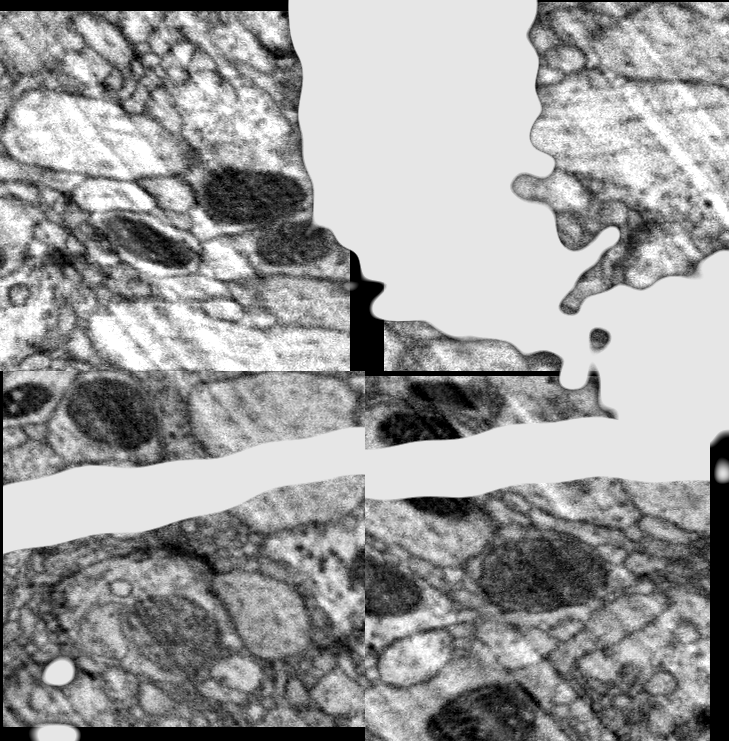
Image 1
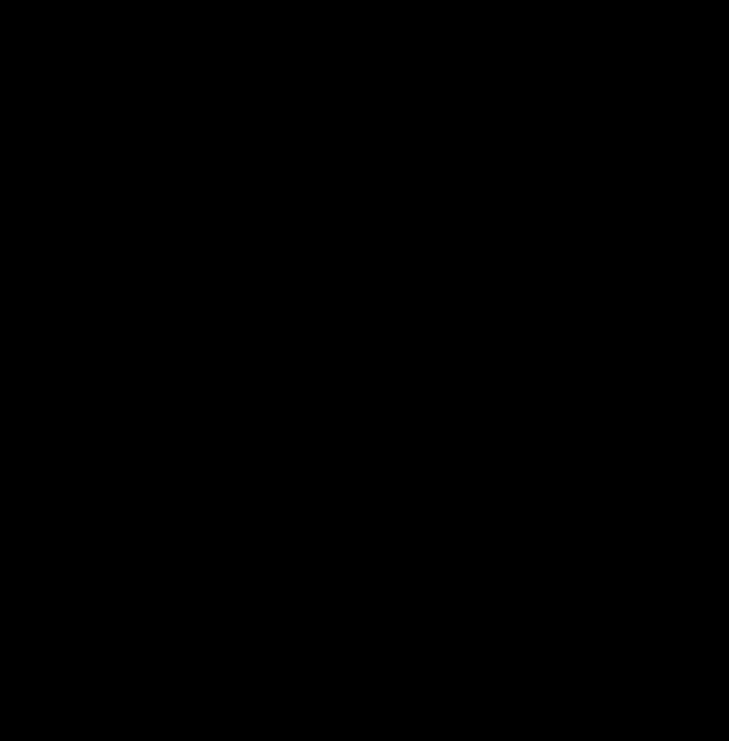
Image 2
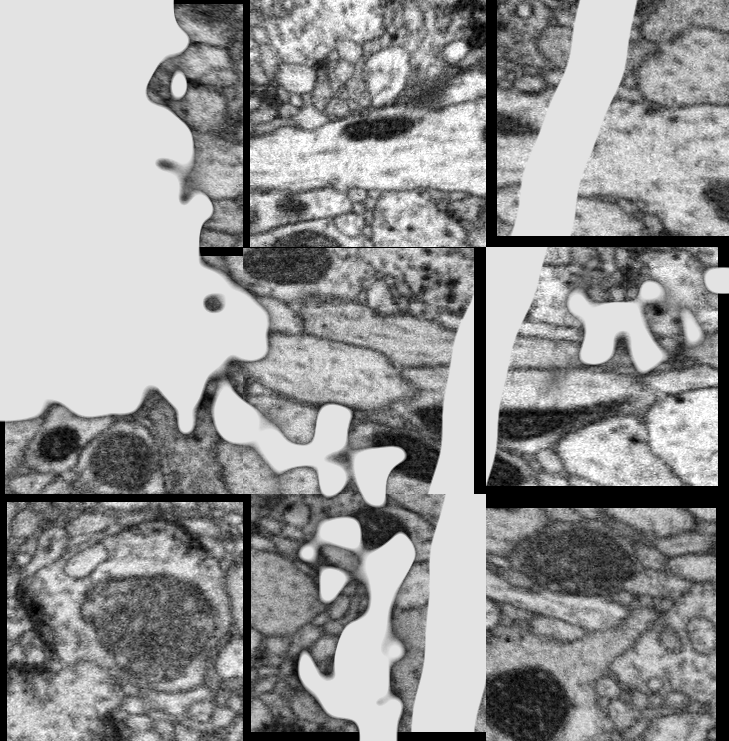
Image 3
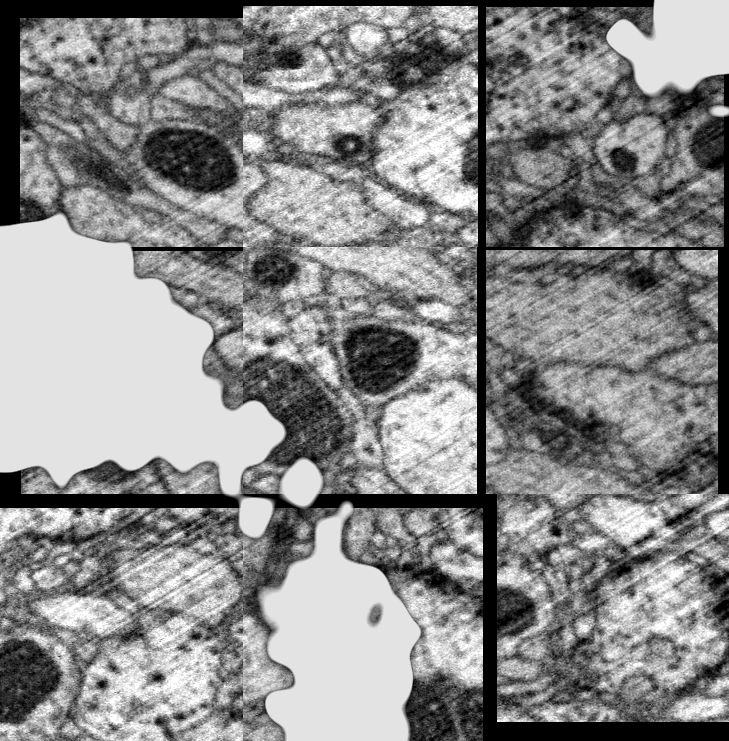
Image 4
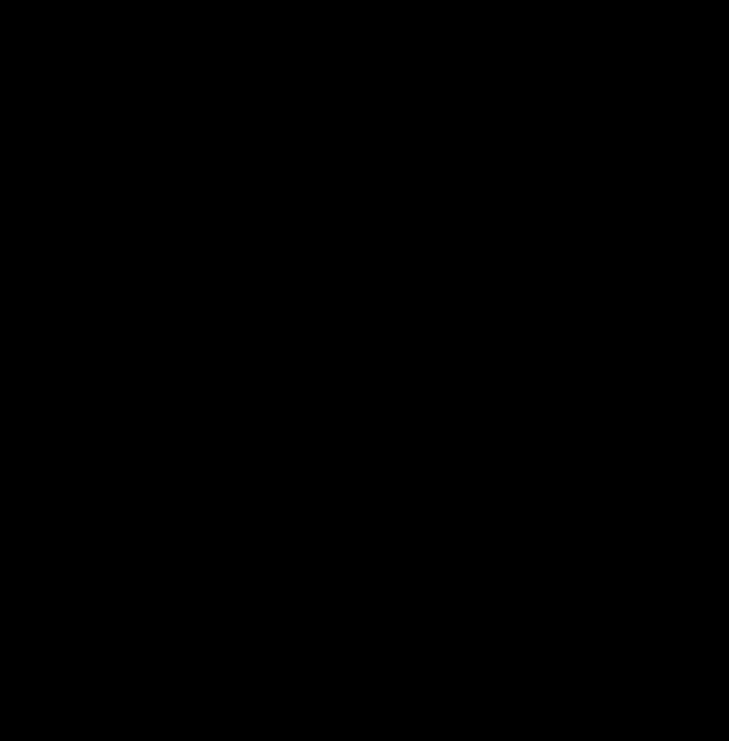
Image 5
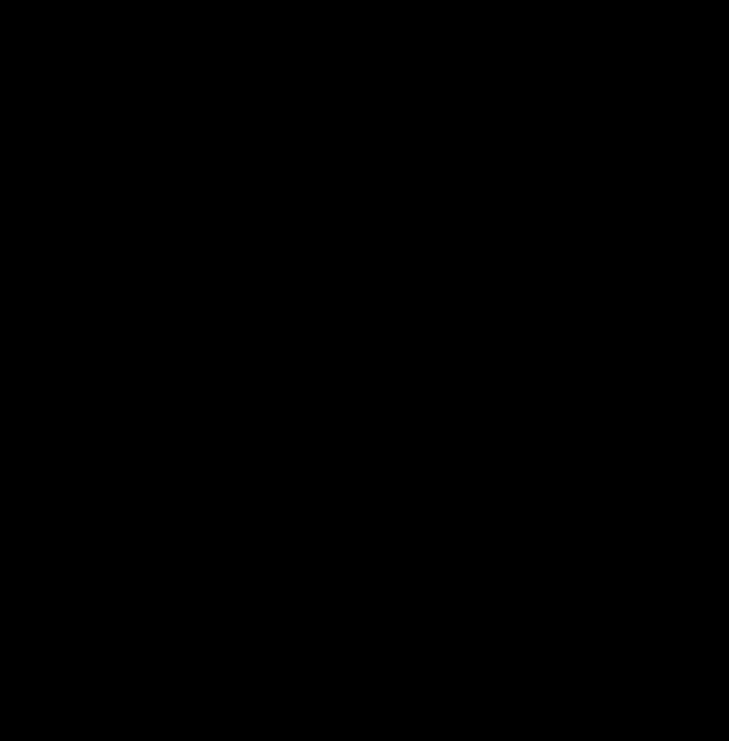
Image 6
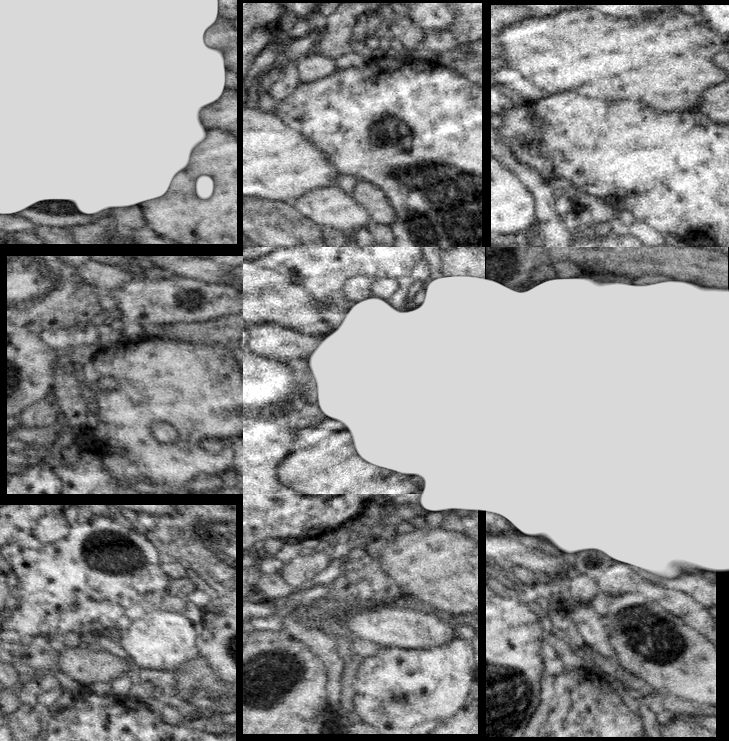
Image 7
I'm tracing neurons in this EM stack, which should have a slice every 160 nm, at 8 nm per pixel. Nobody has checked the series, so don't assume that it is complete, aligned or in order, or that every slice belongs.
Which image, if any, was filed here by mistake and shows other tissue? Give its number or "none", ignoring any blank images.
none

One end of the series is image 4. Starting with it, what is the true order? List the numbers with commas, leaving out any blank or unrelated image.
4, 7, 1, 3

